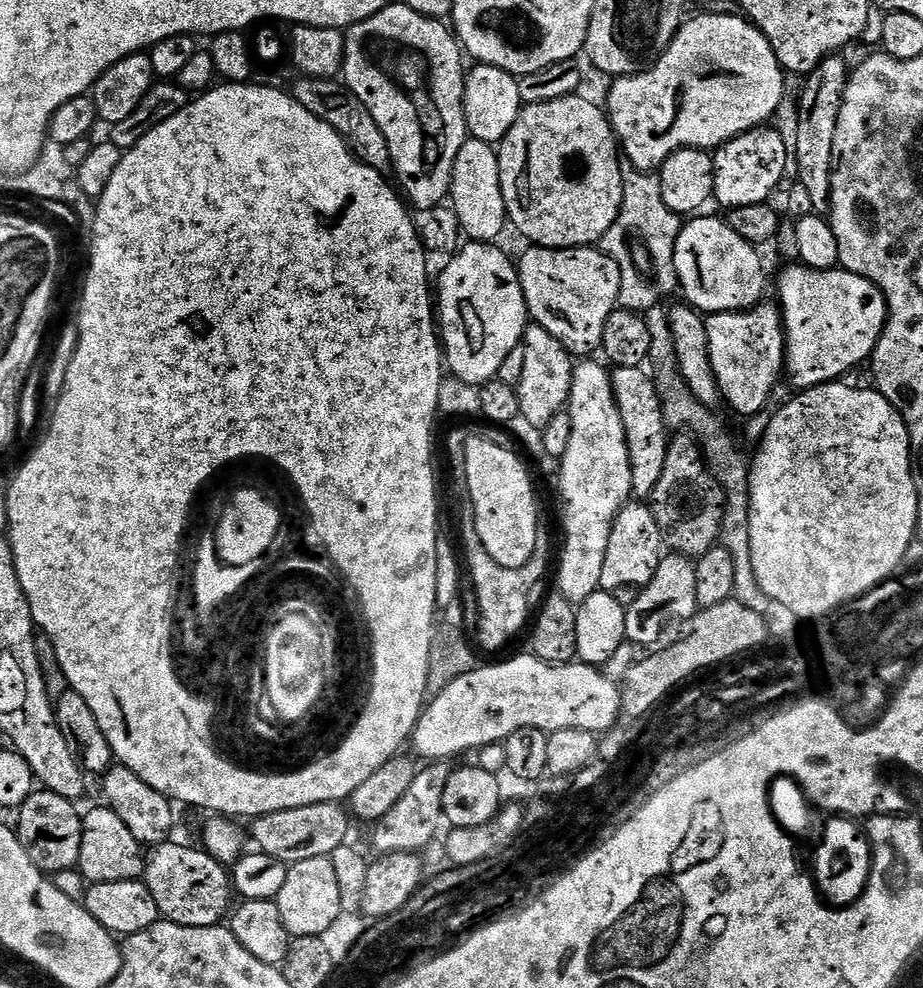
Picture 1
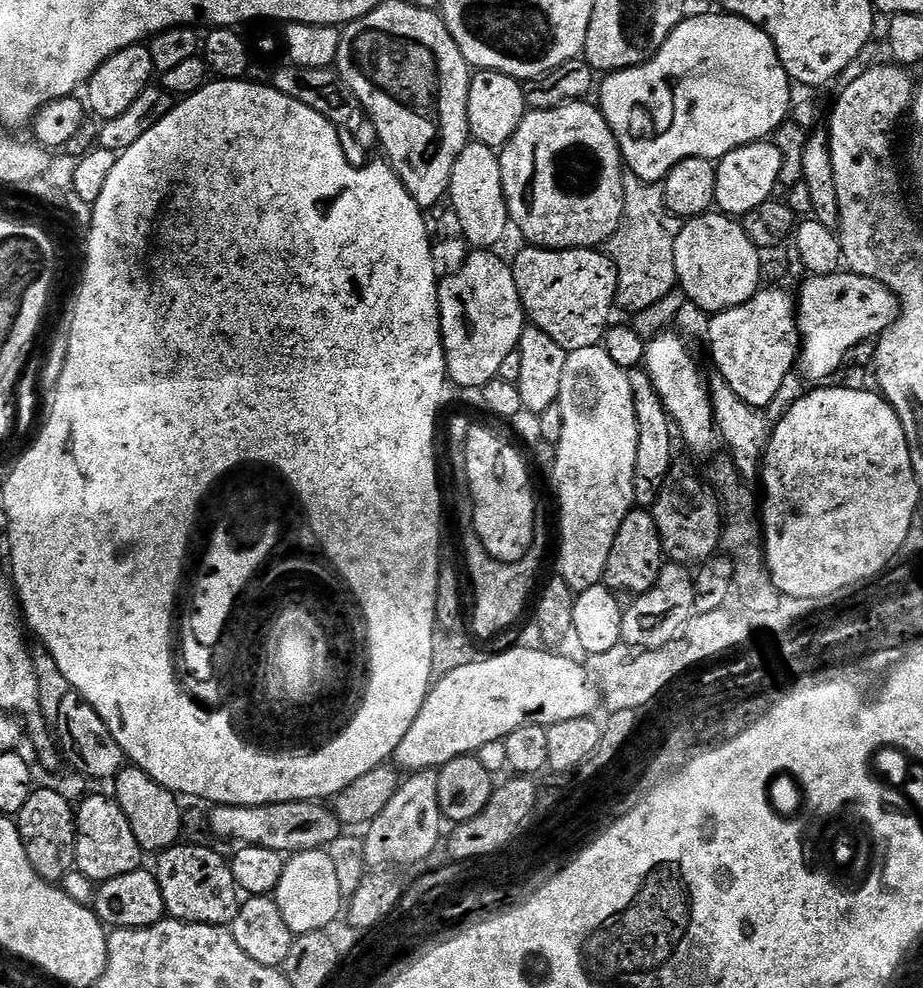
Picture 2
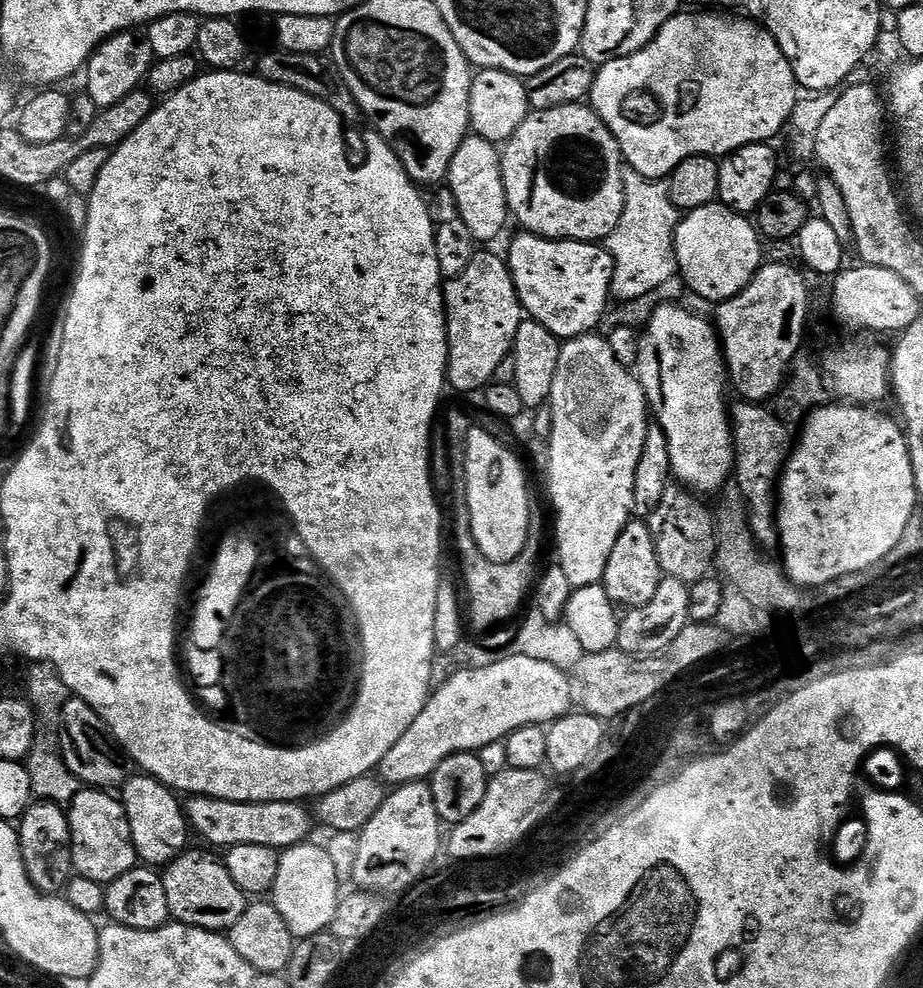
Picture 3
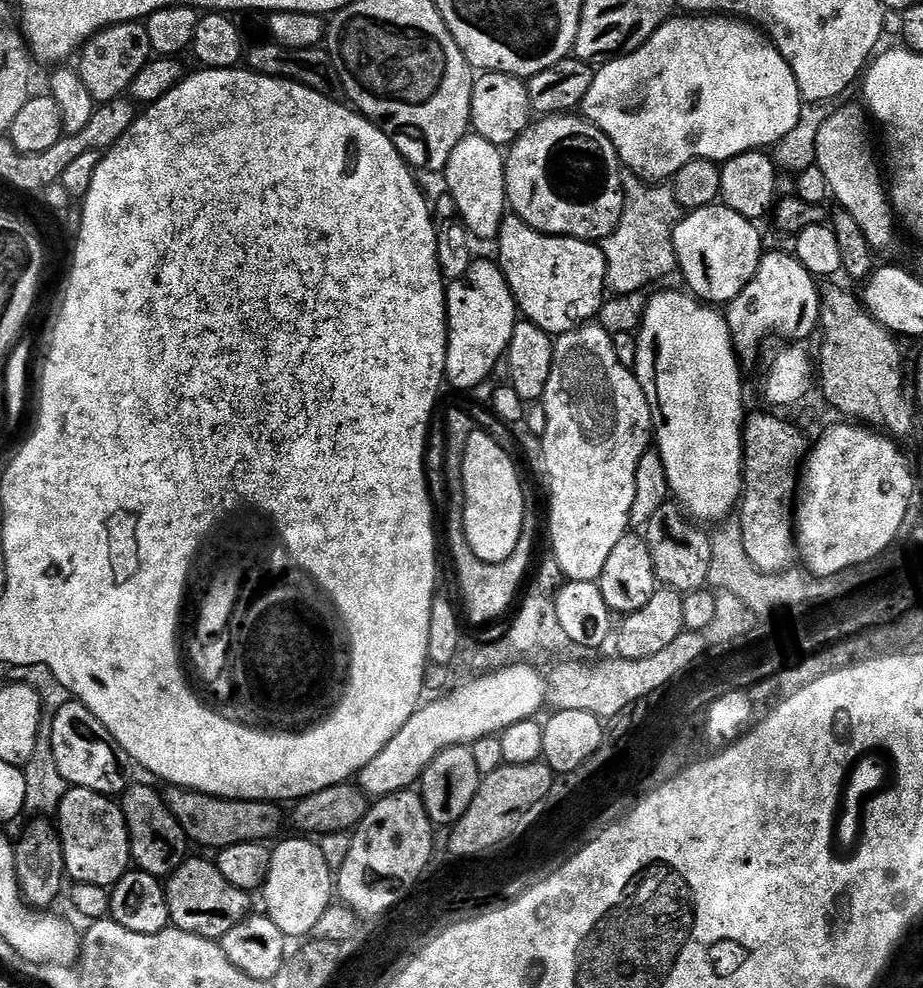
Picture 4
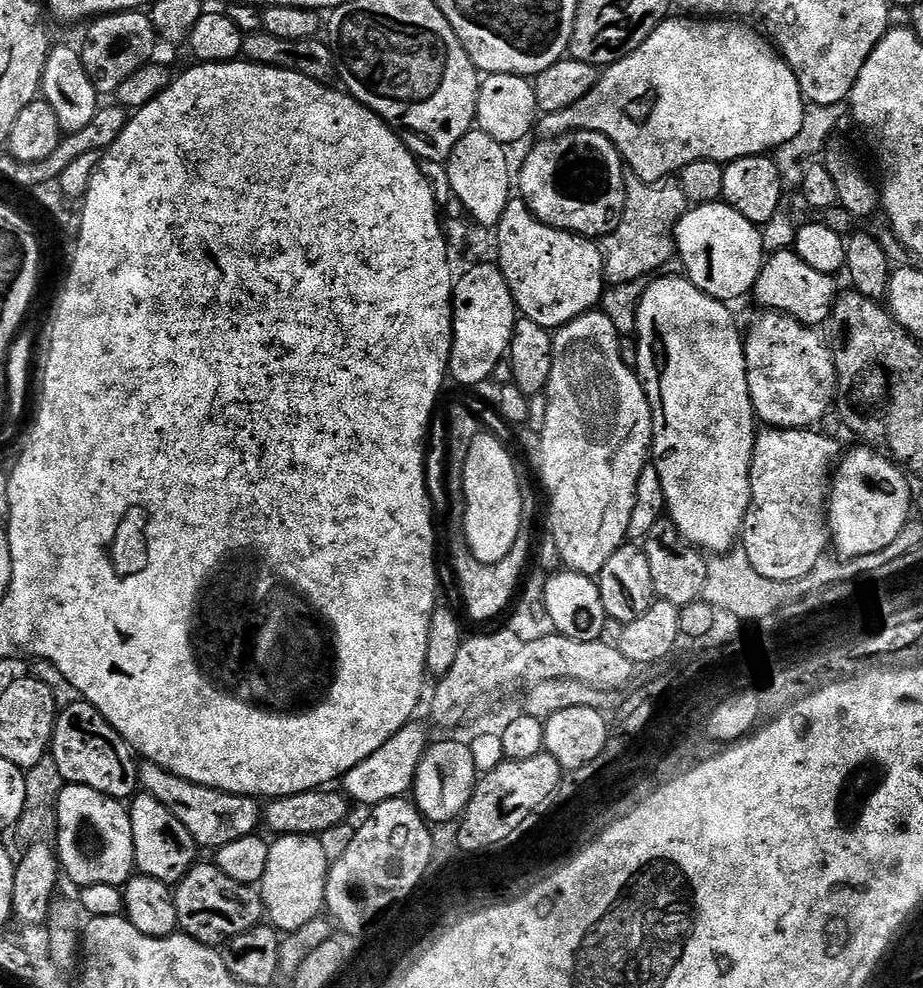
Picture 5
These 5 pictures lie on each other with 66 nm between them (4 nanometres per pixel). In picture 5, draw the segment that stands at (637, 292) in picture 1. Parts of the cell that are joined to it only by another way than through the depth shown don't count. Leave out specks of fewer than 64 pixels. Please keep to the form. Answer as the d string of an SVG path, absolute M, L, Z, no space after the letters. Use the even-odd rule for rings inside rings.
M628 174L625 175L624 185L626 206L622 222L618 222L614 231L599 241L600 250L604 254L604 278L609 285L643 281L644 276L651 277L664 270L659 268L666 267L677 255L676 227L690 207L679 179L646 182Z

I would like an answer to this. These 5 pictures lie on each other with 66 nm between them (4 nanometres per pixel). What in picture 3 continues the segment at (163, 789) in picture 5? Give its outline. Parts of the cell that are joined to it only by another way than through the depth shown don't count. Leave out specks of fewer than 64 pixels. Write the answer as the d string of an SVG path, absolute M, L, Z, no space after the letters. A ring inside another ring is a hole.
M194 796L187 801L186 815L191 831L195 835L197 832L206 843L213 844L213 846L208 845L213 849L227 850L234 846L266 846L267 848L283 850L305 843L311 837L308 835L312 832L314 816L309 809L307 812L304 807L303 803L294 800L290 802L230 802L209 796Z

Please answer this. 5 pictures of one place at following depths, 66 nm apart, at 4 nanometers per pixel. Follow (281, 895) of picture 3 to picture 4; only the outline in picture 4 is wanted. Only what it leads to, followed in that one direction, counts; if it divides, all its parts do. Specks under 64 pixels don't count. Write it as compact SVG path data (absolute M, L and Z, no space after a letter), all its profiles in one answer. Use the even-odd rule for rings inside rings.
M281 839L279 841L281 844L272 848L270 874L262 889L262 895L264 895L263 911L278 926L278 930L282 930L282 934L289 938L295 938L295 936L311 937L316 931L318 921L322 919L322 914L326 914L328 907L334 903L334 869L322 856L320 845L315 839L300 839L304 840Z

